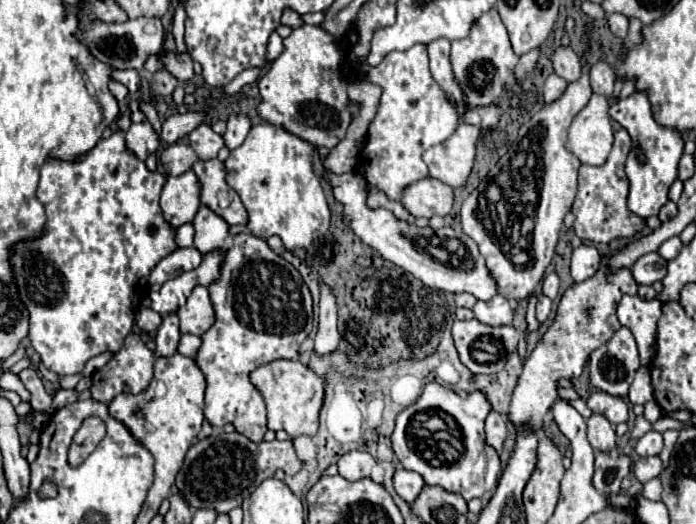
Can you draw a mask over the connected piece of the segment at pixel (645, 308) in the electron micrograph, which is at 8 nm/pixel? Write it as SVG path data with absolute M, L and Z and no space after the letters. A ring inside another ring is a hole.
M623 295L617 305L617 317L623 327L627 327L639 347L641 363L649 365L655 345L655 323L661 315L661 301L639 299L639 295Z

